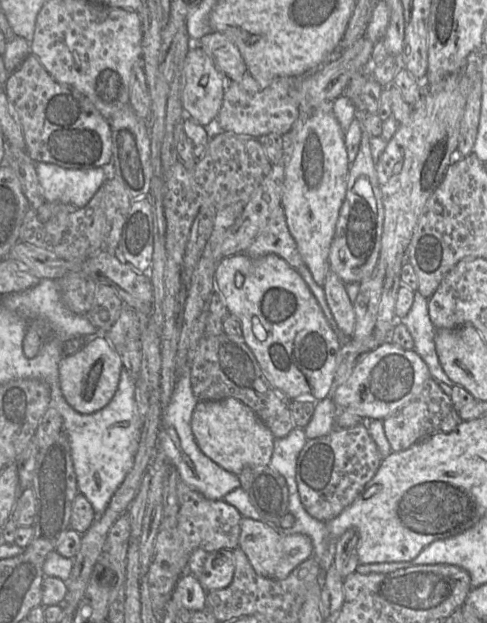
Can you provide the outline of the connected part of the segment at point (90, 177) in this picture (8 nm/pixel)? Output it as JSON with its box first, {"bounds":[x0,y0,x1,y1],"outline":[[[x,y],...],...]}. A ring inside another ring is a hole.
{"bounds":[35,163,107,208],"outline":[[[35,163],[42,195],[48,203],[81,208],[107,181],[107,168],[69,169],[55,164]]]}

